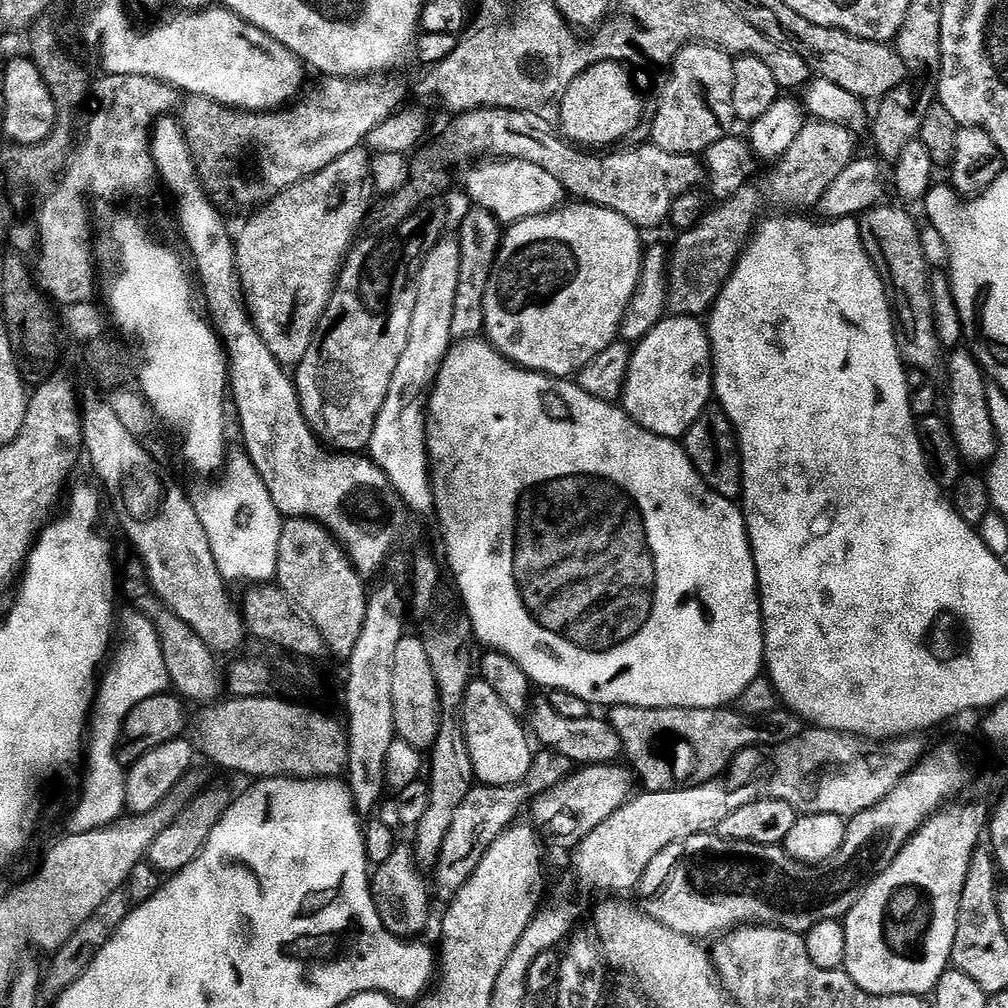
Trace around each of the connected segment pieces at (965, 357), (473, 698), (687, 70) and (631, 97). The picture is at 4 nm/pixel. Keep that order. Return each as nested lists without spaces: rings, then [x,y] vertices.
[[[960,346],[951,353],[952,356],[947,357],[946,368],[948,364],[948,392],[952,395],[952,401],[948,404],[948,412],[946,411],[946,419],[948,425],[952,427],[954,434],[954,442],[958,446],[961,457],[965,461],[973,460],[974,463],[980,464],[983,462],[991,462],[996,457],[996,431],[994,430],[994,422],[990,418],[990,402],[986,402],[986,390],[989,386],[989,381],[986,379],[983,368],[967,347]]]
[[[479,678],[473,679],[466,690],[464,710],[464,737],[470,750],[470,762],[474,766],[476,780],[490,788],[509,788],[526,778],[532,765],[534,748],[528,745],[529,733],[520,725],[521,719],[506,710],[498,694]]]
[[[688,44],[680,53],[672,59],[668,81],[664,84],[664,89],[660,92],[660,101],[656,104],[656,117],[652,120],[651,143],[656,147],[666,150],[670,154],[679,156],[699,157],[714,142],[718,142],[726,135],[726,128],[720,125],[720,120],[716,117],[716,112],[712,109],[712,104],[708,99],[711,96],[731,97],[734,86],[734,66],[733,57],[721,48],[713,48],[711,44]]]
[[[608,61],[596,63],[574,78],[558,104],[560,132],[569,143],[584,148],[610,146],[628,137],[639,126],[644,104],[628,72],[625,65]]]

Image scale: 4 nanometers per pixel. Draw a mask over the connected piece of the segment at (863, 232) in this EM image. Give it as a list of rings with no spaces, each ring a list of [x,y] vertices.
[[[877,206],[859,217],[860,236],[864,240],[864,249],[875,266],[876,273],[882,278],[884,293],[888,299],[888,306],[892,309],[892,319],[896,326],[896,341],[900,358],[909,369],[917,368],[920,372],[932,372],[936,367],[941,367],[942,345],[936,336],[936,319],[932,309],[932,291],[928,285],[930,279],[930,267],[928,260],[924,257],[924,248],[920,245],[920,232],[916,224],[898,208],[884,208]]]

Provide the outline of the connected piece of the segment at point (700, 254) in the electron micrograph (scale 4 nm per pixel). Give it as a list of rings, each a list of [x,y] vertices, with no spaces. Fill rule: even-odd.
[[[821,122],[805,123],[804,129],[798,134],[798,138],[794,138],[794,142],[790,142],[790,150],[786,150],[784,155],[779,157],[779,159],[773,163],[776,165],[774,165],[765,176],[757,175],[754,182],[749,182],[745,188],[738,190],[728,200],[719,201],[719,203],[715,205],[717,208],[714,209],[713,212],[712,209],[705,211],[701,220],[699,220],[699,222],[696,223],[696,226],[690,229],[689,232],[679,233],[679,235],[675,237],[677,239],[676,245],[674,245],[673,248],[670,248],[670,263],[668,265],[668,312],[673,316],[694,316],[697,318],[711,313],[713,304],[716,303],[716,300],[720,296],[720,291],[724,289],[724,283],[732,277],[732,271],[736,269],[736,261],[740,259],[740,253],[744,251],[746,245],[751,241],[754,235],[754,229],[761,223],[759,220],[760,215],[764,212],[764,208],[768,212],[782,212],[778,214],[804,214],[807,213],[804,212],[807,208],[815,209],[817,205],[819,205],[822,194],[826,194],[826,190],[830,190],[830,182],[834,182],[834,178],[838,178],[838,174],[842,174],[842,170],[846,170],[846,166],[852,163],[854,155],[856,154],[854,153],[856,146],[852,140],[854,140],[853,135],[839,125],[825,124]]]

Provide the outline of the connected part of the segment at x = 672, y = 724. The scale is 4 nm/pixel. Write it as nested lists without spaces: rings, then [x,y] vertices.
[[[615,706],[611,709],[612,729],[622,738],[624,756],[632,763],[631,771],[640,775],[643,787],[649,792],[676,792],[679,788],[693,788],[723,777],[728,765],[742,750],[756,748],[760,744],[779,746],[799,736],[802,724],[799,719],[777,718],[752,719],[741,716],[731,707],[722,708],[639,708],[638,706]]]

